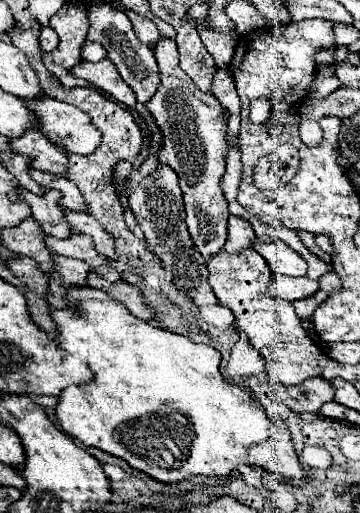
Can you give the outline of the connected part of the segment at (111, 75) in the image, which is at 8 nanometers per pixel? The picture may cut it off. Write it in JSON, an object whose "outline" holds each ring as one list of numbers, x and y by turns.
{"outline":[[82,60,74,68,70,68,68,72,70,72,70,76,84,78,88,84,92,84,94,88,110,94,114,100,134,108,136,96,134,96,132,88,128,88,128,84,124,84,120,74,116,72,112,60,100,60,100,62]]}

